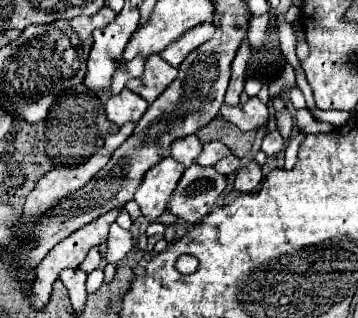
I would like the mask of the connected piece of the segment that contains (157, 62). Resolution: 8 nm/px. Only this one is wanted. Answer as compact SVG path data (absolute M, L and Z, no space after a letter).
M150 55L146 59L146 69L140 77L130 79L126 87L136 95L144 97L148 103L154 103L156 97L176 79L178 71L168 65L160 55Z

